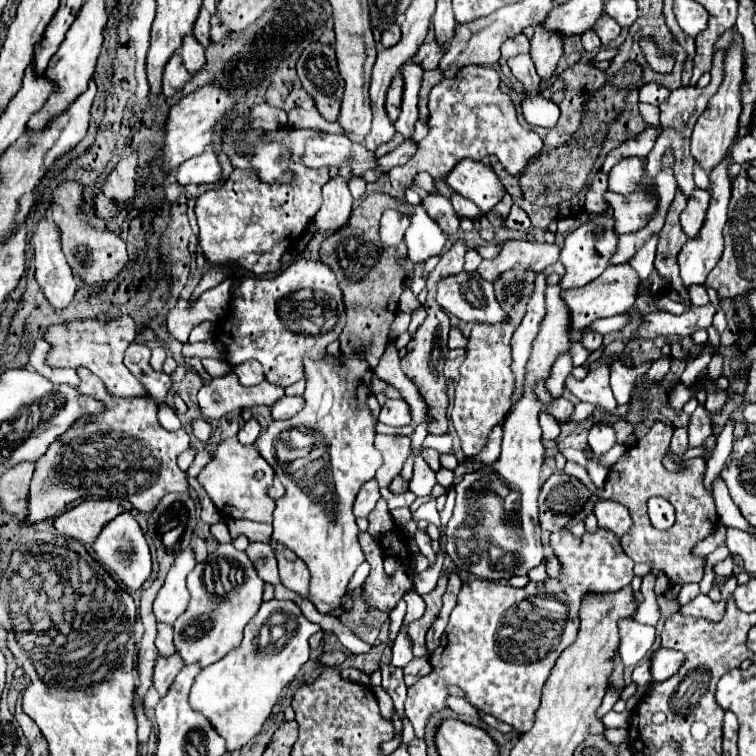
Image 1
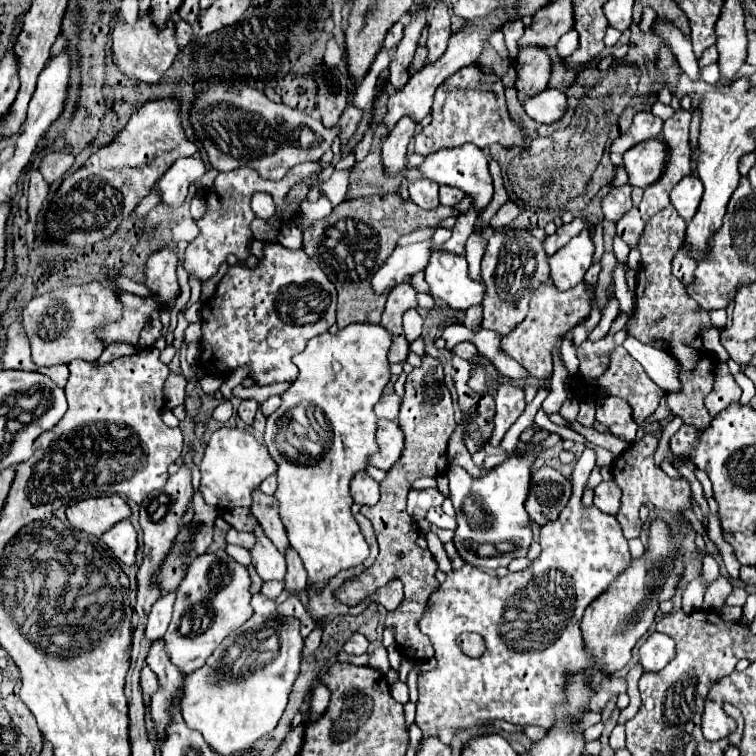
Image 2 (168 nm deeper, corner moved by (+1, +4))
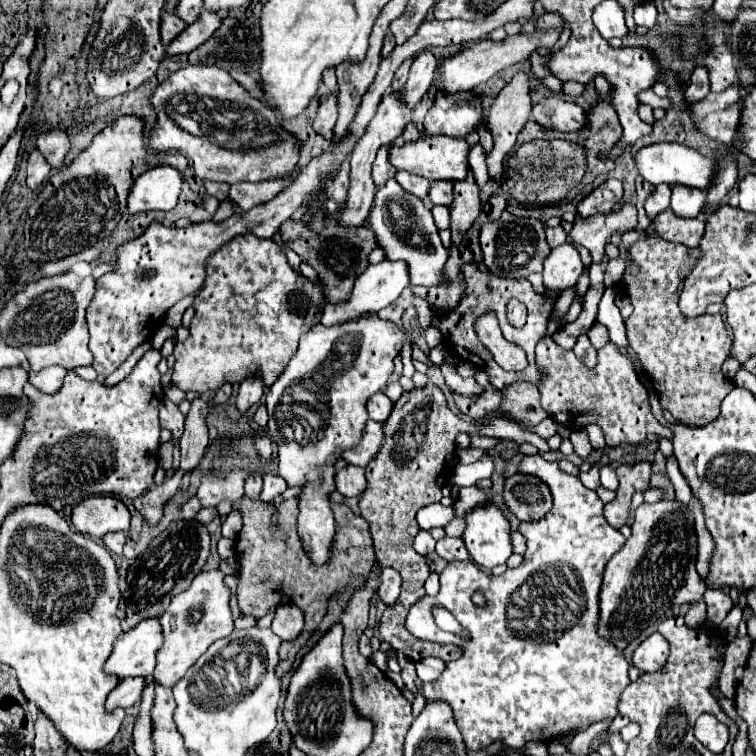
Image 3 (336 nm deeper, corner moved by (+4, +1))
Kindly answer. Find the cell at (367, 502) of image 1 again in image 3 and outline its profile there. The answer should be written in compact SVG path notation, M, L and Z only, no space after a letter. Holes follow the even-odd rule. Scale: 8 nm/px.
M349 465L347 469L337 471L335 485L337 485L337 491L345 497L361 497L361 493L365 493L365 489L367 489L365 469Z

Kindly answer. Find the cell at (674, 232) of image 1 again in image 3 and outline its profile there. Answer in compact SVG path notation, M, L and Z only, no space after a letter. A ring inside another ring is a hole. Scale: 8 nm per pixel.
M649 227L647 237L631 245L631 255L639 265L639 273L623 279L625 293L633 303L633 313L625 321L629 345L637 353L643 371L651 377L661 407L685 425L707 425L719 417L719 405L735 385L721 373L731 345L721 315L699 315L691 319L677 307L685 273L693 267L697 249L685 249L685 245L665 241Z

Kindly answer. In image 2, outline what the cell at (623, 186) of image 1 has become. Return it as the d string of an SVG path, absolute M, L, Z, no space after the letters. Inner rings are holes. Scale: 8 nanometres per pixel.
M660 138L644 140L630 148L624 154L624 166L628 170L628 178L632 186L644 188L660 178L660 170L664 170L664 162L668 162L668 148Z

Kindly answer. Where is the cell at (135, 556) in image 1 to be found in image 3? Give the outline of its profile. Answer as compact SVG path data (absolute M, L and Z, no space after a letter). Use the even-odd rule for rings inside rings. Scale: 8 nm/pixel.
M117 531L117 533L109 533L103 537L103 543L109 551L113 551L115 555L123 555L123 547L125 547L125 541L127 541L127 535L123 531Z

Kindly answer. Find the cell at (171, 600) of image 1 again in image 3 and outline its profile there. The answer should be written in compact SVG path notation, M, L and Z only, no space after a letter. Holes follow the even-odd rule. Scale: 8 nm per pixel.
M161 617L143 619L137 627L123 633L113 647L105 663L105 671L117 675L119 679L125 677L149 677L153 675L157 651L163 645L161 633Z

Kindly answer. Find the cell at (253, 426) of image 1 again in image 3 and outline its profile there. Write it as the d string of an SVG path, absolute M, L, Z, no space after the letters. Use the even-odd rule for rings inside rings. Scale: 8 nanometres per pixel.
M255 377L249 379L249 381L243 381L241 383L241 389L239 389L239 395L237 395L237 403L235 403L237 405L237 411L241 415L247 415L249 407L251 405L257 405L261 401L263 391L265 391L265 387Z

